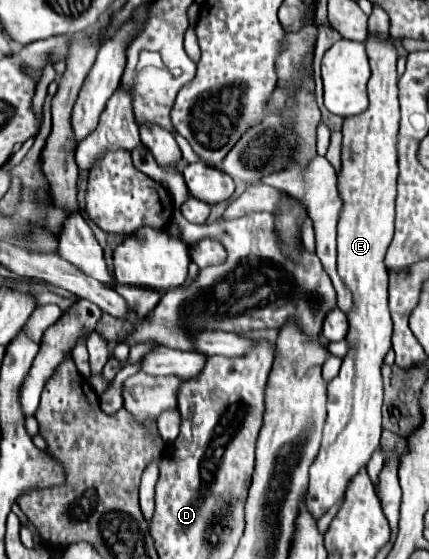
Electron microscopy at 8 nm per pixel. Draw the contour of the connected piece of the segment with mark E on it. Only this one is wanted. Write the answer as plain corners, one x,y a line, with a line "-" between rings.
370,34
366,38
368,62
372,68
372,76
368,82
368,98
370,106
366,112
358,116
350,116
344,120
342,128
342,168
338,172
338,192
342,196
342,216
338,218
338,274
344,286
352,292
352,310
348,316
348,352
342,358
342,368
338,376
328,384
328,416
324,424
324,436
320,444
320,452
310,466
310,488
306,494
308,510
320,518
330,506
334,506
346,492
352,476
364,468
374,450
378,450
380,434
382,434
382,376
380,368
384,356
392,348
392,318
388,312
388,272
384,266
384,254
394,234
394,200
397,195
398,160
396,160
396,140
398,140
398,74
396,74
396,46
392,38
380,38

